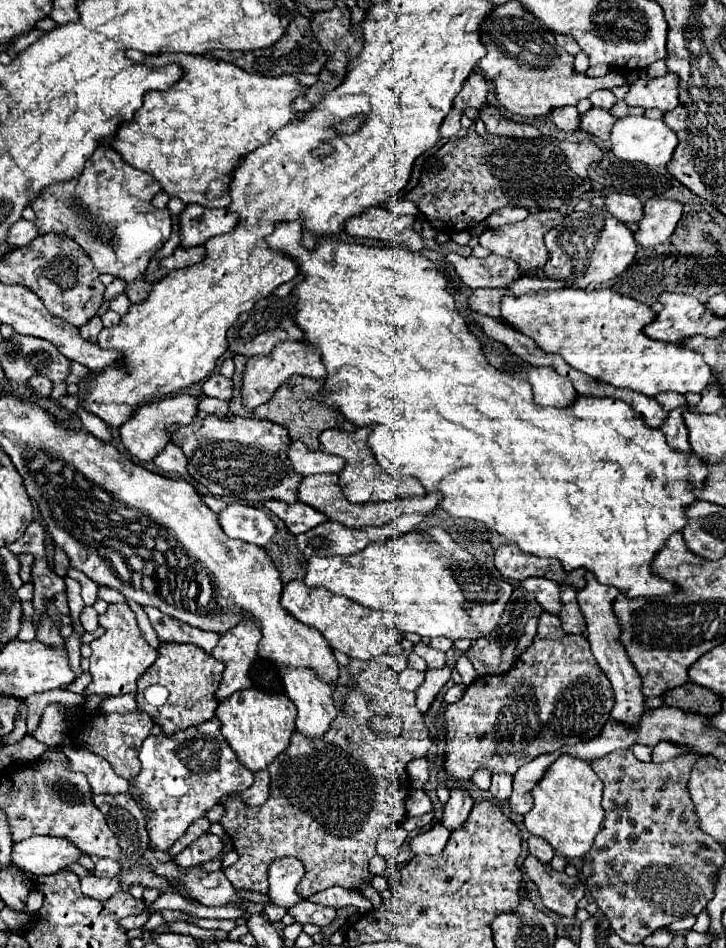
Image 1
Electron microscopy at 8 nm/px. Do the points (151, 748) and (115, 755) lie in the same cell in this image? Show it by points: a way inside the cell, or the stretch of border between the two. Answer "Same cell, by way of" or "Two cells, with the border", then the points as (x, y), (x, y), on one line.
Two cells, with the border (75, 744), (80, 749), (89, 750), (90, 753), (104, 758), (121, 778), (133, 781), (141, 771), (139, 749), (143, 742), (151, 735)

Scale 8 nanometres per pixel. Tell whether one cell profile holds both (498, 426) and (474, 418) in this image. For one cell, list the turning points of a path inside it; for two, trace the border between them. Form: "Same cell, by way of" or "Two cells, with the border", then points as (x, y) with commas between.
Same cell, by way of (482, 428)

